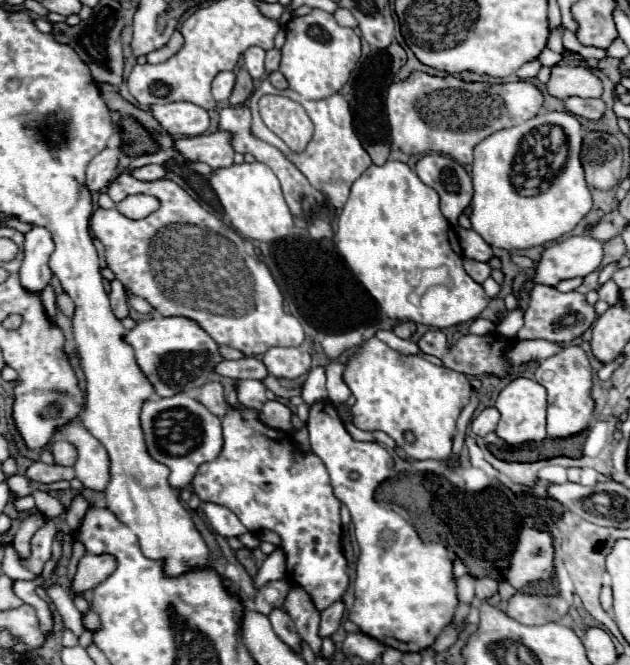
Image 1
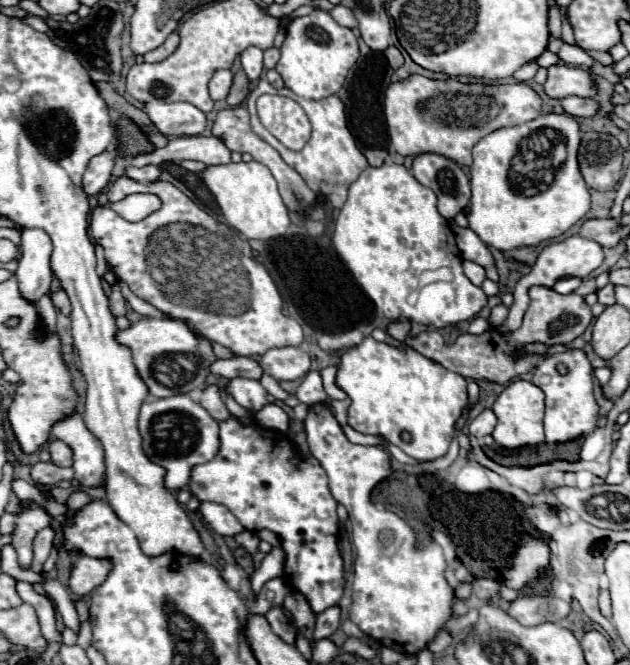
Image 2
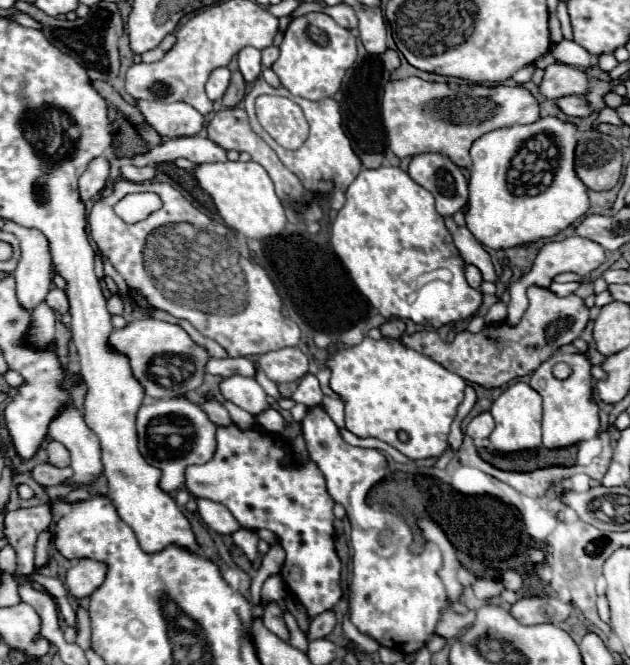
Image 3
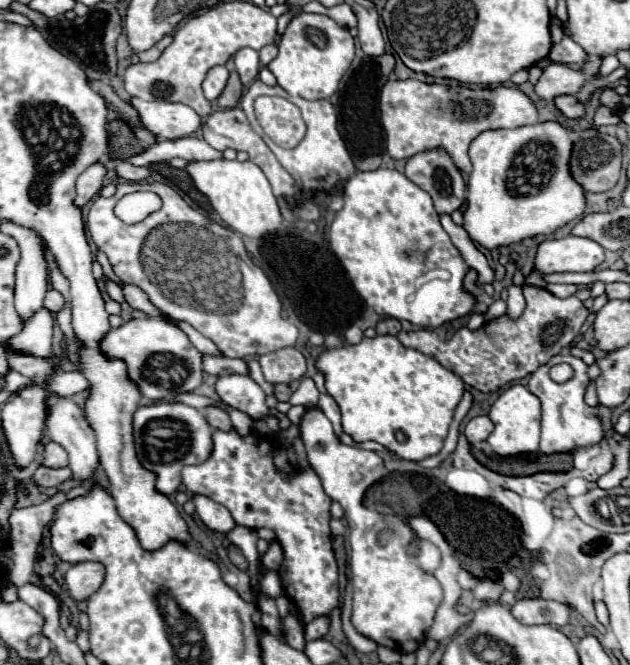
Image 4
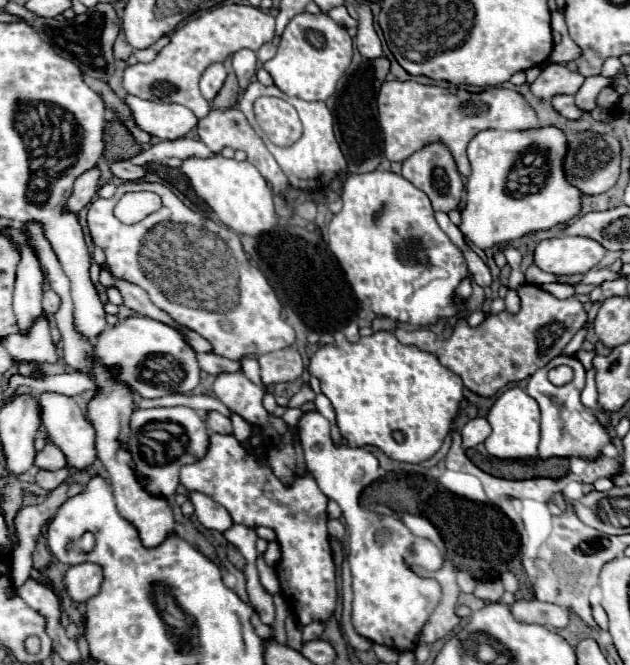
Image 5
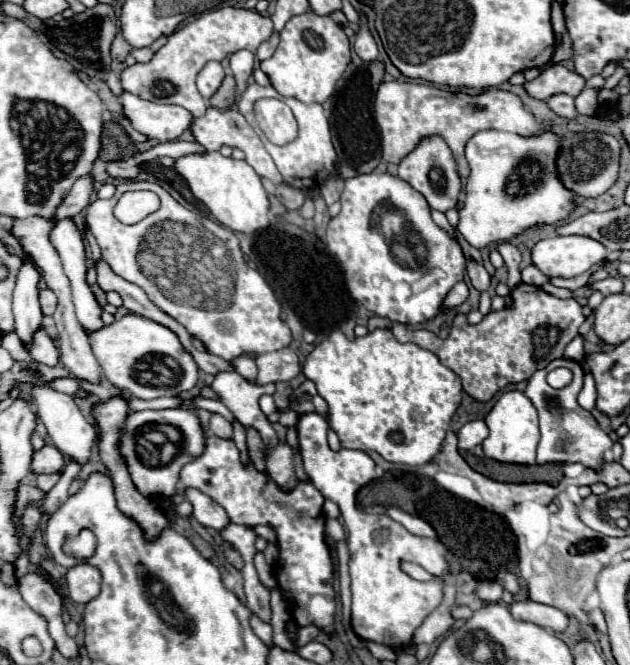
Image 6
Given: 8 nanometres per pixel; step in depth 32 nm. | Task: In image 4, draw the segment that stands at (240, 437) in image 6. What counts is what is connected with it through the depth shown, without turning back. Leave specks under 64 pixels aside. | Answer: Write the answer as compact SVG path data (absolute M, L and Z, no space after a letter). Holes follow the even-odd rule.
M225 405L225 406L235 431L240 436L246 436L249 432L251 432L254 421L243 412L240 412L239 410L236 410L231 406L228 406L228 405Z

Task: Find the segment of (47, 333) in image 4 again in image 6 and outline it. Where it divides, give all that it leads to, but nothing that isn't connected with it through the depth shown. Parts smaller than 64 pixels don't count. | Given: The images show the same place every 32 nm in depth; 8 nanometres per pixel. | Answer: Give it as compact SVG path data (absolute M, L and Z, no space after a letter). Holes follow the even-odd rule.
M40 328L40 332L36 334L36 340L30 342L28 352L36 362L42 362L46 366L56 366L59 362L59 352L51 338L48 337L44 328Z

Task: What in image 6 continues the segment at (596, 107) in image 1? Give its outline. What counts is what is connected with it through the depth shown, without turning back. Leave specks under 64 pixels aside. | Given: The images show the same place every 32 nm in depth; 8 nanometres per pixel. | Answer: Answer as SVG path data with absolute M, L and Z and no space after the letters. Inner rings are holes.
M554 94L552 98L548 98L548 106L554 114L562 116L562 118L576 118L576 108L574 108L574 98L568 94Z

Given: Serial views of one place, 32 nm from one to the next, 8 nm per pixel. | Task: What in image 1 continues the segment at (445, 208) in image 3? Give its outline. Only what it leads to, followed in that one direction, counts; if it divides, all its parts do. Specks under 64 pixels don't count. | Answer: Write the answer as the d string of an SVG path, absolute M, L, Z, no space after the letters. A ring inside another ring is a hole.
M426 154L416 166L416 176L432 186L440 196L440 210L452 226L472 200L472 180L468 172L452 158L442 154Z

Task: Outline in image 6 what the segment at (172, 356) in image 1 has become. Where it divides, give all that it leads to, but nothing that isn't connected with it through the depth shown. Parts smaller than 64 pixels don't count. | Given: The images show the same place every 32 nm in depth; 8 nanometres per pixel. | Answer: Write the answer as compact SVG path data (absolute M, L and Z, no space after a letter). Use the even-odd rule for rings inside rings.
M126 314L100 330L86 332L104 378L130 396L152 400L190 392L198 380L198 366L182 348L178 336L162 324L138 314Z

